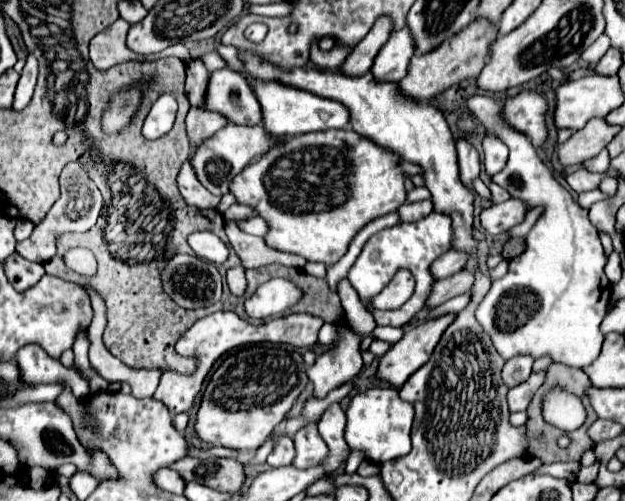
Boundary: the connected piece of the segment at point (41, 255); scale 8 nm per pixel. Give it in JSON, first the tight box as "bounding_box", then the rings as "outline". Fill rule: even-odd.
{"bounding_box":[16,162,102,262],"outline":[[[68,162],[62,168],[60,174],[60,198],[54,202],[54,206],[48,210],[48,214],[34,226],[34,232],[30,238],[22,240],[16,244],[16,252],[30,260],[30,262],[48,262],[54,258],[56,254],[56,246],[54,246],[54,236],[62,234],[62,232],[84,232],[90,230],[102,210],[102,194],[96,188],[96,184],[90,180],[88,170],[80,164],[80,162]]]}

